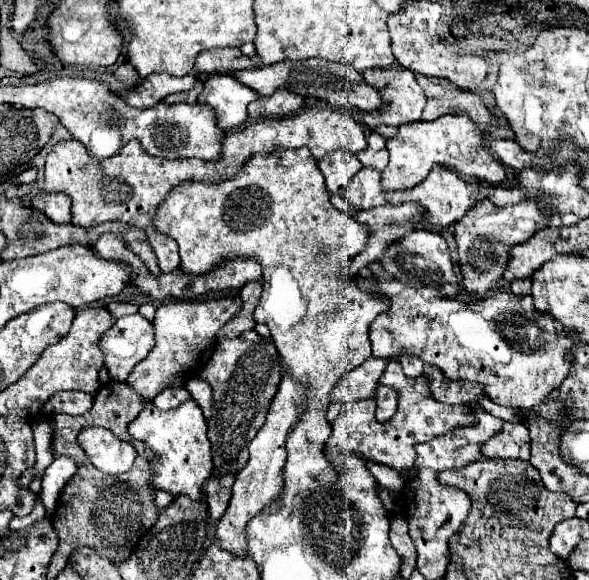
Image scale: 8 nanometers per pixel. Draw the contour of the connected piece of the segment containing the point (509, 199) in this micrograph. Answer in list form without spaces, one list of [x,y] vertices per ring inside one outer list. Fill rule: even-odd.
[[[494,187],[492,194],[486,193],[484,197],[488,197],[494,204],[499,207],[515,205],[526,197],[526,190],[521,187]]]

